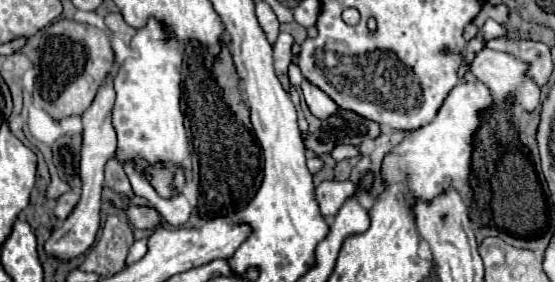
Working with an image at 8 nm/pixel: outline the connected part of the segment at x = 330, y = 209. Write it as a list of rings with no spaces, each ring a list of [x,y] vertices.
[[[323,181],[317,185],[317,201],[321,213],[331,219],[337,215],[341,205],[355,195],[355,185],[351,181]]]

